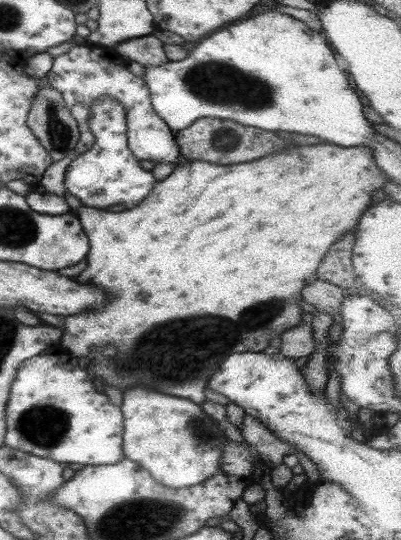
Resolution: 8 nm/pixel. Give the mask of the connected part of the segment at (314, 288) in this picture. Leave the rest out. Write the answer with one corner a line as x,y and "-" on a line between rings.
318,278
312,279
301,294
306,303
314,305
317,311
335,316
335,319
337,314
340,316
341,305
346,298
346,292
341,287

